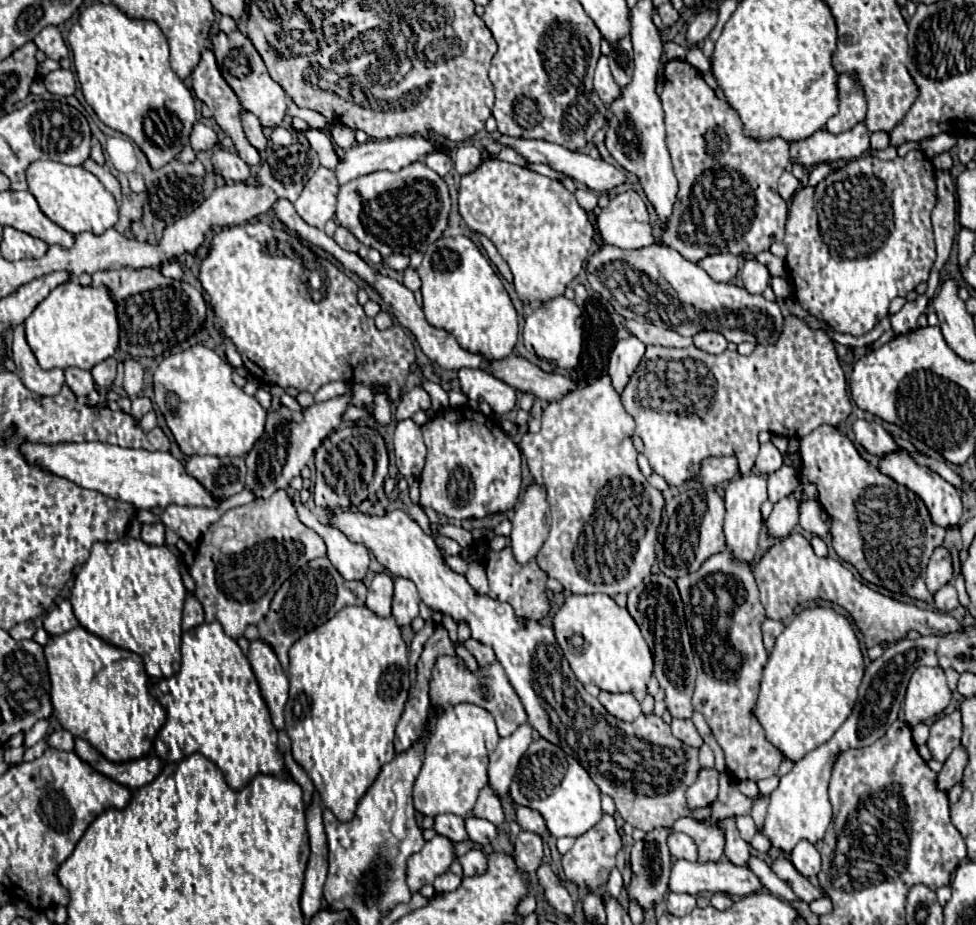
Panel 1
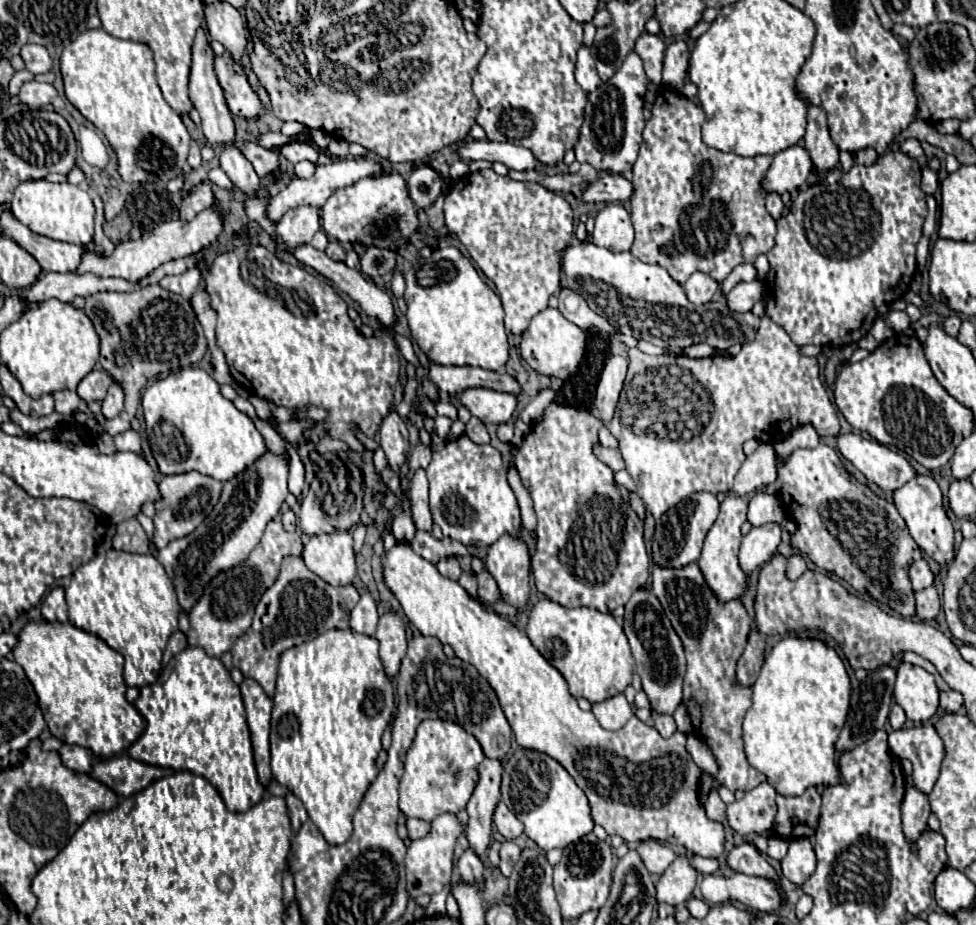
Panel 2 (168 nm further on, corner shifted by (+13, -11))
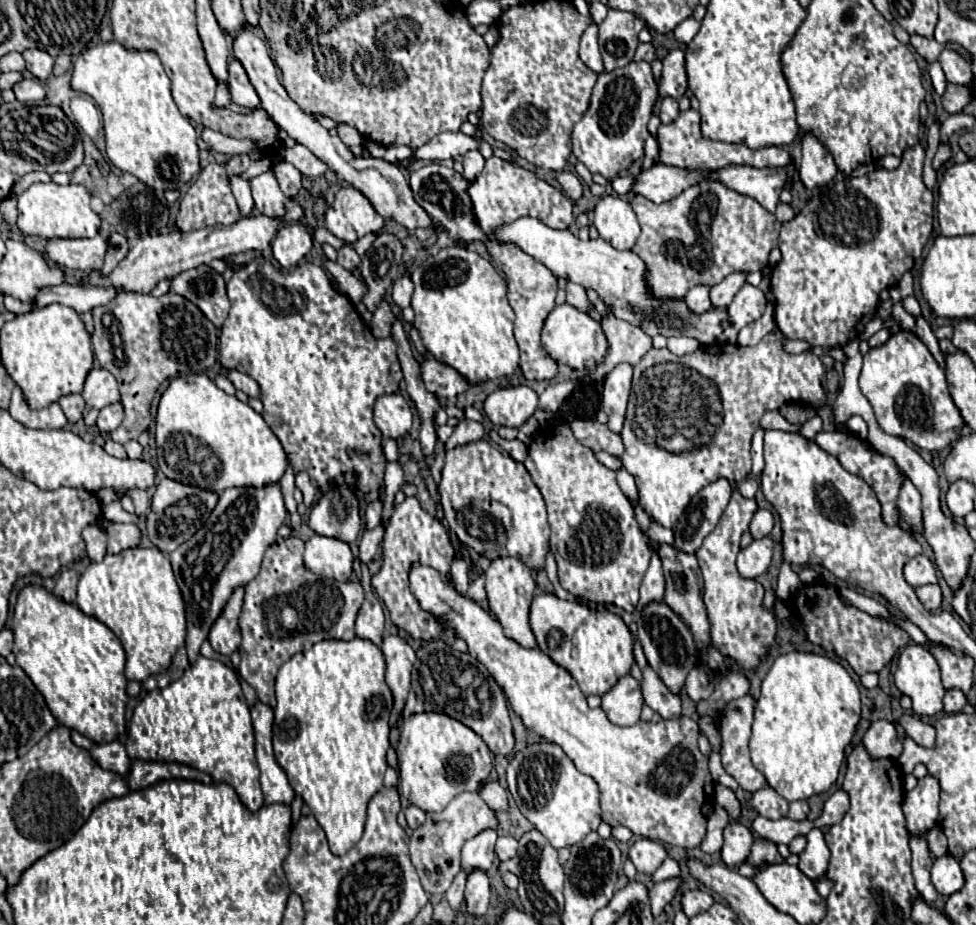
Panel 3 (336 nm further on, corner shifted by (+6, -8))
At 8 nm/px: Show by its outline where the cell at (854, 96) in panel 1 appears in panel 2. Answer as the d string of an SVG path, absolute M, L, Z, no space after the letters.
M820 106L808 108L804 146L812 154L812 162L816 162L816 172L828 172L838 164L838 146L830 136L826 110Z

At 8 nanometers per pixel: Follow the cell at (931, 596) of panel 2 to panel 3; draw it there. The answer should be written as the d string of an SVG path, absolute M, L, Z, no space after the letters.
M923 585L923 587L917 587L915 593L917 593L919 601L923 603L923 607L927 611L933 611L933 613L939 611L939 607L941 607L941 589L939 589L939 585Z

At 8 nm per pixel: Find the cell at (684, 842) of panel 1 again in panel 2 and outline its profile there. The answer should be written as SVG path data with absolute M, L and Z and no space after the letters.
M644 840L636 848L640 858L644 858L644 864L652 874L664 874L664 870L674 862L676 854L672 848L660 844L658 840Z

